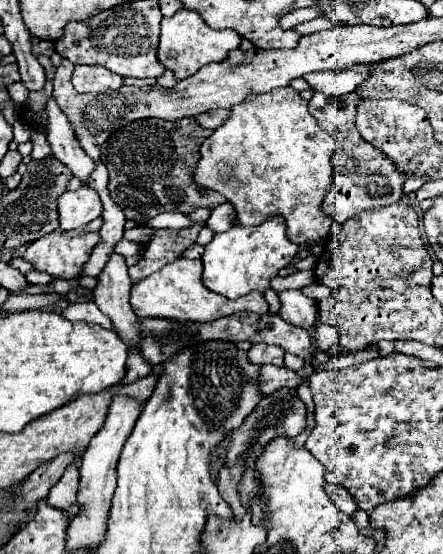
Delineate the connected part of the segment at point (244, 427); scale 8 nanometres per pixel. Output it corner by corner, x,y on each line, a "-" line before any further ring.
283,388
283,390
279,390
271,396
265,396
255,406
255,410
247,416
247,420
237,430
233,430
225,464
233,466
235,462
241,462
245,466
245,476
243,476
243,482
241,482
241,488
239,488
243,506
249,508
251,498
261,498
261,484
257,480
257,472
255,472
255,466
253,466
253,460
257,458
257,454
277,436
297,436
297,434
301,434
303,428
305,428
305,416
307,416
305,404
295,396
293,390

